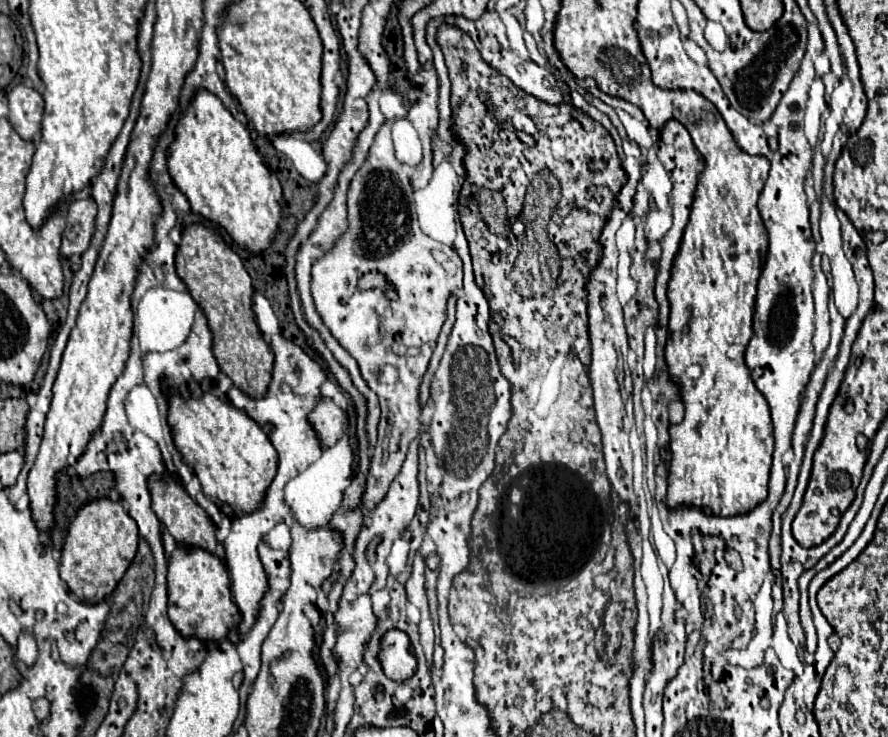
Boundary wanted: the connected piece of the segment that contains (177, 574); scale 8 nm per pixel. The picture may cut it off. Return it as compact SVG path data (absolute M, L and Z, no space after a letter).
M174 549L168 563L168 617L184 639L210 639L212 643L220 643L240 625L242 615L232 601L228 571L216 555L202 549Z

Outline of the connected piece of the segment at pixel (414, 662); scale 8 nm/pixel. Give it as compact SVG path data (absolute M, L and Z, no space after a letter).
M392 629L384 635L380 661L382 661L384 673L390 679L400 681L400 683L414 677L416 667L418 667L418 659L412 653L408 635L404 631L398 631L398 629Z

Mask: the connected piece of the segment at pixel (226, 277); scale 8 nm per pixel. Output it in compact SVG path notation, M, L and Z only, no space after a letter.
M190 225L182 233L182 243L176 253L176 271L208 317L214 337L214 355L222 373L248 397L266 397L274 369L274 351L256 325L252 311L254 287L240 257L214 231L202 225Z

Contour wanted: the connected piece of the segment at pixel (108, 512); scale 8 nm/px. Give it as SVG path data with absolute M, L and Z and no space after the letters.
M98 499L82 507L74 521L70 523L68 537L62 549L60 561L60 577L68 583L70 591L78 595L84 603L100 603L114 591L118 579L130 567L130 559L134 559L138 549L138 525L134 519L122 509L118 501Z

